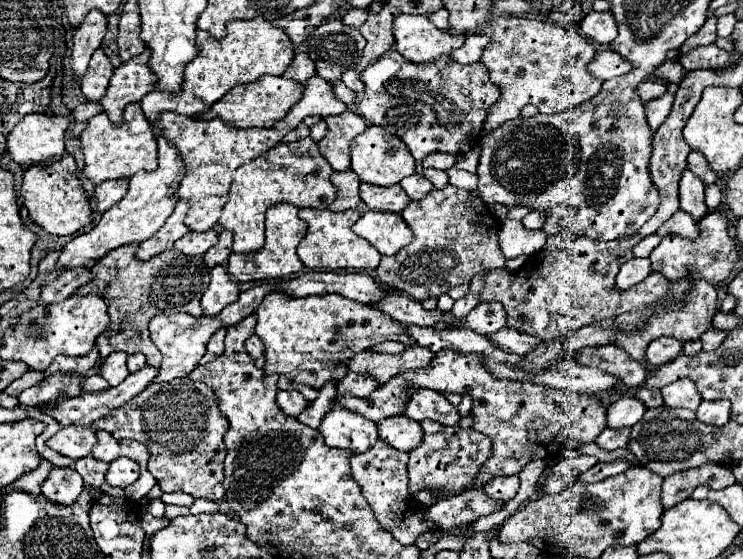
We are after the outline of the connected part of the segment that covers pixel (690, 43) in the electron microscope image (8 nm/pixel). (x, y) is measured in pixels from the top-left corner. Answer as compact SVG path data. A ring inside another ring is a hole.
M717 19L705 21L705 25L681 45L681 53L689 53L689 51L693 51L693 49L697 49L701 45L715 43L715 39L717 39L717 35L715 35L715 23L717 23Z

